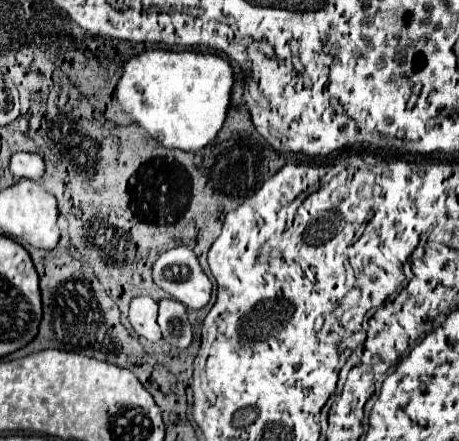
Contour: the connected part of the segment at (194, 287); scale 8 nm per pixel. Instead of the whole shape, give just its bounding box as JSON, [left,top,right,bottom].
[151,248,211,310]

